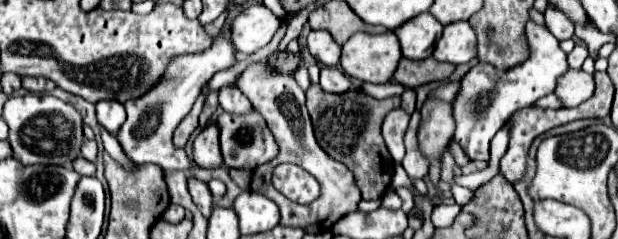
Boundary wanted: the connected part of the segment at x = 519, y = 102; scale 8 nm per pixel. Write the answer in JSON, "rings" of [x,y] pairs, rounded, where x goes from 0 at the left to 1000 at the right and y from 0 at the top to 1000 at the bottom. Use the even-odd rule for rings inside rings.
{"rings":[[[854,88],[851,155],[858,197],[858,238],[845,272],[835,272],[822,297],[803,297],[786,264],[773,264],[761,289],[748,331],[748,372],[731,431],[738,556],[735,590],[748,607],[754,649],[764,674],[790,674],[793,665],[793,590],[812,540],[819,498],[835,464],[864,439],[874,406],[893,389],[900,372],[903,322],[919,297],[916,222],[906,205],[903,163],[883,121]]]}

